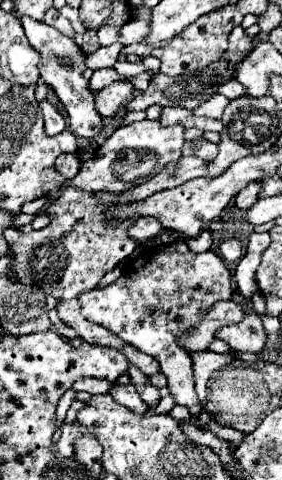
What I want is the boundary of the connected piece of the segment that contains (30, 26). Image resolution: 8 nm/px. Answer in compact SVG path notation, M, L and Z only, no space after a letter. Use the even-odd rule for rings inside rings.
M23 17L21 19L23 29L27 33L27 39L31 43L31 47L41 55L39 61L39 73L41 79L55 89L57 97L61 99L63 107L69 113L69 127L73 131L73 135L77 137L97 137L103 129L103 121L101 115L95 109L95 91L89 89L89 79L93 75L93 71L85 65L85 55L83 51L77 47L77 43L71 37L65 37L63 33L59 33L55 27L49 27L43 21L35 21L31 17Z

